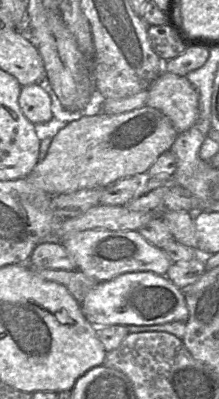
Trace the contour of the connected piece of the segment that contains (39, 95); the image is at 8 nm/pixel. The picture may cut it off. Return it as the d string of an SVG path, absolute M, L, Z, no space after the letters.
M46 85L23 86L19 105L25 117L33 124L45 124L52 120L52 98Z

